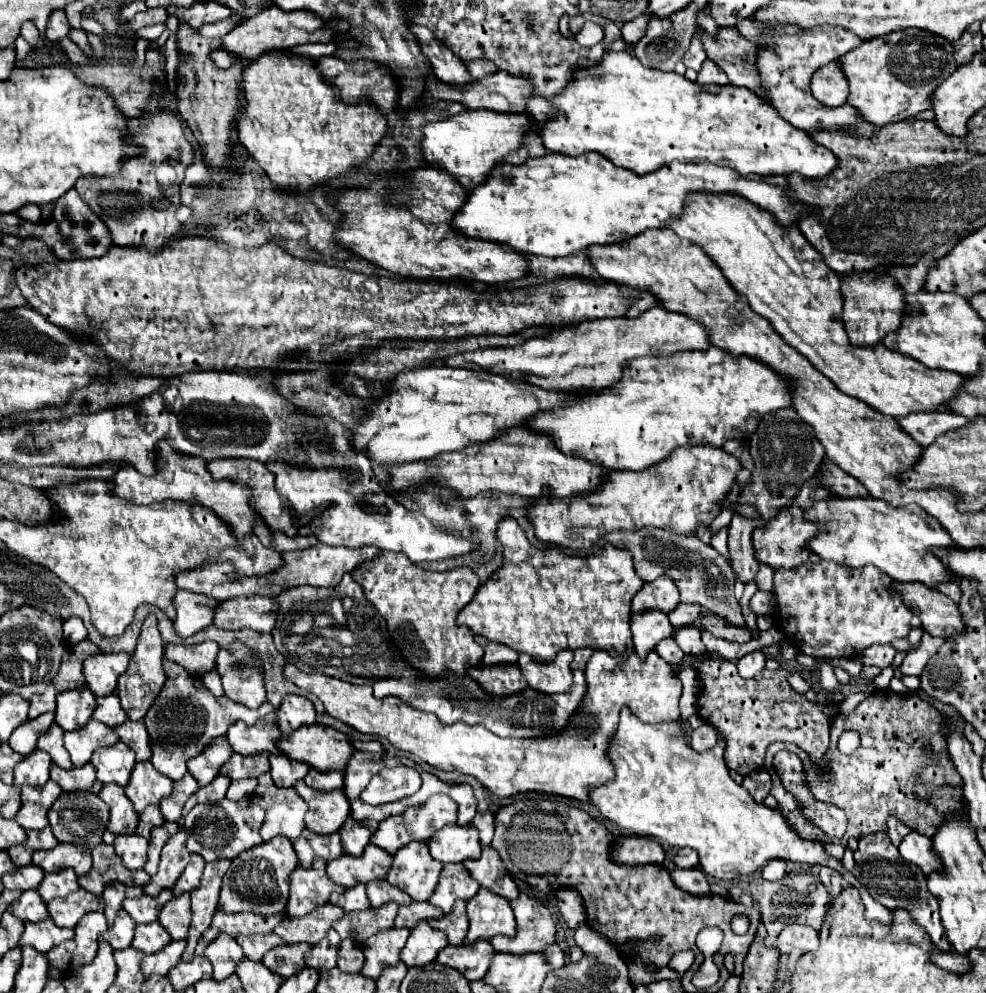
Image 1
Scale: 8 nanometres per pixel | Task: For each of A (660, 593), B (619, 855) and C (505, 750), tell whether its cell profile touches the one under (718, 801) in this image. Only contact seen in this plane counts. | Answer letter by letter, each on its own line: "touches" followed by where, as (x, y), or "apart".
A: apart
B: touches (644, 836)
C: touches (613, 734)

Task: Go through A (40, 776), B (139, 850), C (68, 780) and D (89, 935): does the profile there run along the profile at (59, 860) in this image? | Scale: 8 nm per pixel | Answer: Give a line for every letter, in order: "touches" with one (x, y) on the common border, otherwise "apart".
A: apart
B: apart
C: apart
D: apart

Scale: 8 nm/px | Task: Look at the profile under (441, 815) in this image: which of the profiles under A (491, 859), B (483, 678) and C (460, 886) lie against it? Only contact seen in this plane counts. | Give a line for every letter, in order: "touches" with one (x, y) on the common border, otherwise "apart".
A: apart
B: apart
C: apart

